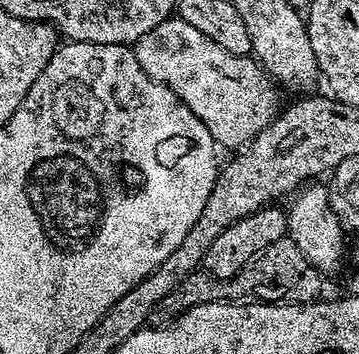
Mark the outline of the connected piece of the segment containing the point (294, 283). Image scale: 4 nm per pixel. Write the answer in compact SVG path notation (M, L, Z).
M289 237L274 240L242 272L232 278L215 278L207 272L197 272L186 276L173 290L166 292L150 312L147 320L149 327L166 326L176 318L182 317L187 310L202 304L225 300L259 300L262 302L314 302L320 294L321 271L316 270L302 254L302 248L294 244Z

